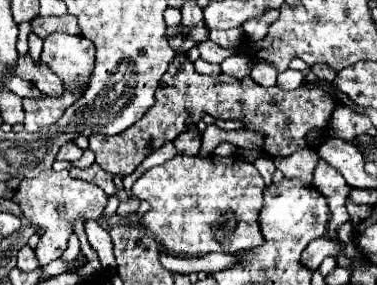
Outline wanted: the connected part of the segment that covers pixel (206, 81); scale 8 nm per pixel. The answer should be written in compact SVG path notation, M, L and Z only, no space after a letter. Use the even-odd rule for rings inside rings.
M178 53L170 63L160 87L156 89L154 107L140 119L140 123L128 127L122 135L92 135L90 149L96 155L96 163L104 167L104 171L112 175L126 177L130 175L152 149L174 141L184 129L188 129L188 121L198 123L206 113L220 119L236 119L242 121L246 129L260 133L264 137L264 151L270 157L288 157L294 149L308 147L308 133L316 129L326 129L332 111L336 109L334 99L328 91L320 87L306 89L308 83L302 83L298 89L284 91L278 85L262 87L252 77L234 79L230 75L220 73L218 77L198 75L194 65L188 61L186 53Z

